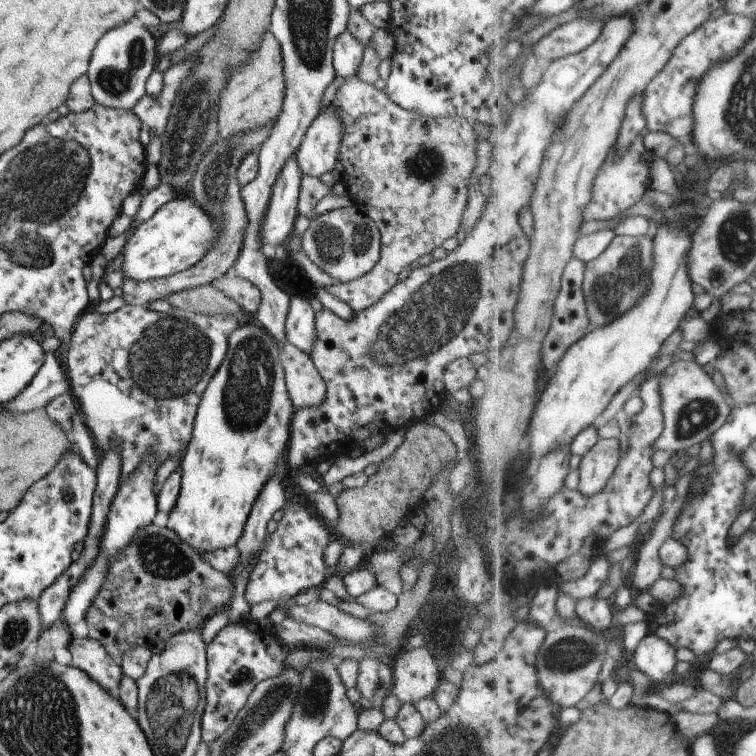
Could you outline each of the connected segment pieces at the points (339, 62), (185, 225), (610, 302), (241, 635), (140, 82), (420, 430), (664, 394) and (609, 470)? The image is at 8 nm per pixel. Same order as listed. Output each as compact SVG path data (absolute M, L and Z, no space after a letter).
M345 29L333 43L332 66L334 74L347 78L355 75L357 66L361 60L362 47L357 38L353 38Z
M188 193L160 206L153 215L142 221L135 232L123 243L121 250L121 274L123 279L143 282L174 275L197 264L219 236L221 224L209 220L209 216L195 204Z
M617 235L605 252L595 260L586 263L584 272L584 292L592 329L605 328L633 310L639 298L647 292L651 284L653 268L653 239L648 235Z
M245 621L241 624L225 623L205 646L205 704L200 718L200 740L208 745L227 730L256 684L279 674L288 648L281 645L271 631L249 630Z
M125 22L105 32L95 44L87 70L94 104L105 108L132 110L141 96L146 94L144 84L155 69L156 54L155 40L141 24Z
M423 420L414 422L404 430L401 444L393 453L378 464L375 474L367 477L364 486L354 489L341 488L334 502L339 512L334 522L333 532L345 544L376 545L377 542L390 538L399 520L407 517L407 512L415 504L423 503L423 492L429 488L433 476L457 462L455 445L444 431L434 424Z
M675 358L662 370L661 382L661 410L665 419L663 434L657 440L657 450L669 450L674 454L697 449L697 446L715 434L729 418L734 402L729 396L729 389L719 388L711 376L707 376L705 368L694 361Z
M601 438L585 456L582 456L579 472L578 489L585 496L595 496L597 492L603 492L608 480L615 474L619 458L621 458L621 446L617 438Z

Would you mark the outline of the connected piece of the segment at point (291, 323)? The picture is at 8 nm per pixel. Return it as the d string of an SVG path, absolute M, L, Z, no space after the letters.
M290 296L284 322L285 342L309 354L315 344L314 312L301 296Z

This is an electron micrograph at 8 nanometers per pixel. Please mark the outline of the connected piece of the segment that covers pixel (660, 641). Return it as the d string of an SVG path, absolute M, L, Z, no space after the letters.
M649 633L633 654L634 664L651 679L653 685L660 687L670 683L675 674L677 651L669 640Z

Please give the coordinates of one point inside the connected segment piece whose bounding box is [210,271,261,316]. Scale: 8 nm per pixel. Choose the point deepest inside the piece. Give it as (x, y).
(244, 294)

